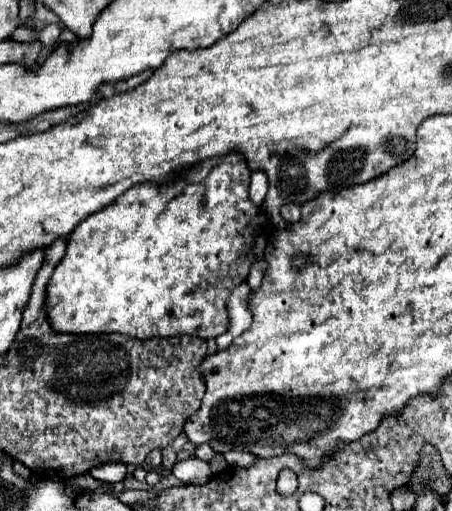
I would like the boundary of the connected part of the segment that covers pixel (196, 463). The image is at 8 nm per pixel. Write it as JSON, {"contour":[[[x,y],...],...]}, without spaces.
{"contour":[[[196,457],[176,462],[172,474],[184,484],[206,484],[212,476],[210,464]]]}

